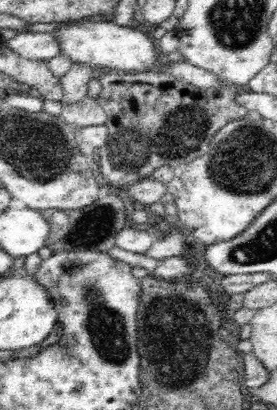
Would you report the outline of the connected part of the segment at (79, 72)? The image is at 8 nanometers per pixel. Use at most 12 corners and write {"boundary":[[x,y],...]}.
{"boundary":[[74,62],[61,77],[64,106],[86,99],[95,76],[91,65]]}

